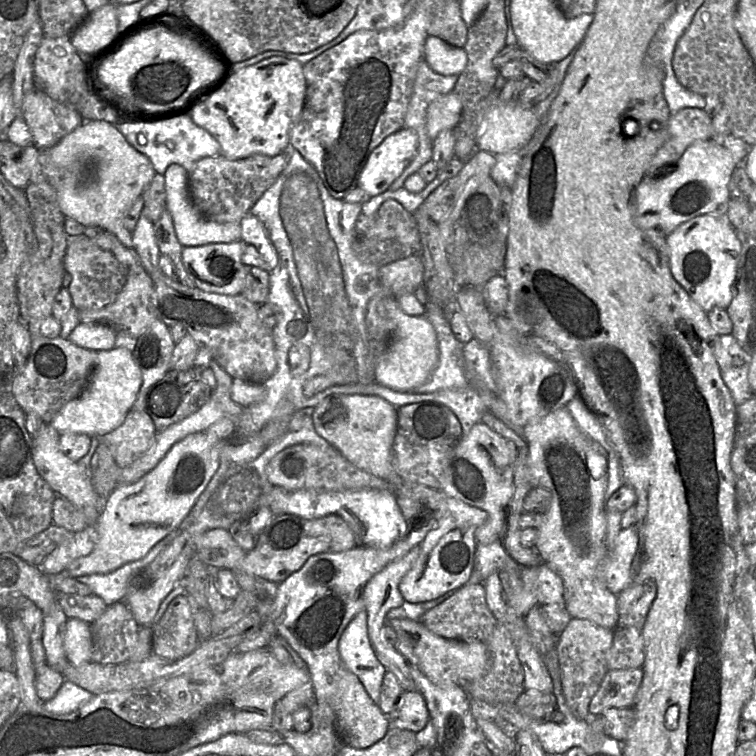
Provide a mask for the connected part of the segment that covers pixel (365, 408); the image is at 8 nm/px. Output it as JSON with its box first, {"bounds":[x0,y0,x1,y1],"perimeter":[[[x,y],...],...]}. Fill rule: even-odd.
{"bounds":[312,394,401,485],"perimeter":[[[333,394],[324,398],[312,416],[315,431],[356,467],[397,485],[401,479],[392,464],[398,408],[377,395]]]}

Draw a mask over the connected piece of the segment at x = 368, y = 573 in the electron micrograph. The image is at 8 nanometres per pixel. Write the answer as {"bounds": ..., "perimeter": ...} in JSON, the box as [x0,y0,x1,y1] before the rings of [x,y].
{"bounds":[273,528,426,749],"perimeter":[[[424,528],[412,531],[397,540],[387,549],[368,546],[356,546],[340,553],[320,553],[308,559],[297,572],[278,584],[277,596],[273,607],[273,624],[278,635],[283,637],[293,650],[306,663],[315,690],[315,700],[328,704],[336,715],[336,724],[344,745],[356,749],[364,749],[381,740],[389,729],[387,715],[365,690],[359,678],[343,664],[338,644],[351,620],[365,610],[364,588],[373,576],[387,565],[403,557],[414,547],[421,545],[426,534]]]}

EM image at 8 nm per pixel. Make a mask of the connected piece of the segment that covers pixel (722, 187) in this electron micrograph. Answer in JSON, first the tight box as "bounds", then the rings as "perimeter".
{"bounds":[635,140,736,235],"perimeter":[[[697,140],[693,142],[683,153],[683,155],[678,159],[676,164],[667,165],[668,168],[665,170],[663,176],[658,176],[654,174],[654,172],[650,172],[649,175],[645,175],[643,179],[640,181],[639,185],[636,188],[636,196],[635,196],[635,223],[642,229],[657,229],[662,231],[664,234],[668,235],[675,228],[681,225],[688,220],[697,217],[699,215],[710,214],[716,217],[723,217],[726,219],[726,213],[728,211],[729,200],[730,200],[730,190],[729,190],[729,182],[731,175],[735,169],[736,162],[732,155],[732,153],[723,146],[720,146],[713,141],[710,140]]]}

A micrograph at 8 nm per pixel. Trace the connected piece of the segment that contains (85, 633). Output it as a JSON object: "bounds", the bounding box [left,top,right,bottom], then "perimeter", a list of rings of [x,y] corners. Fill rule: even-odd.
{"bounds":[63,618,91,666],"perimeter":[[[78,618],[68,619],[63,639],[66,659],[74,666],[91,662],[91,624]]]}

